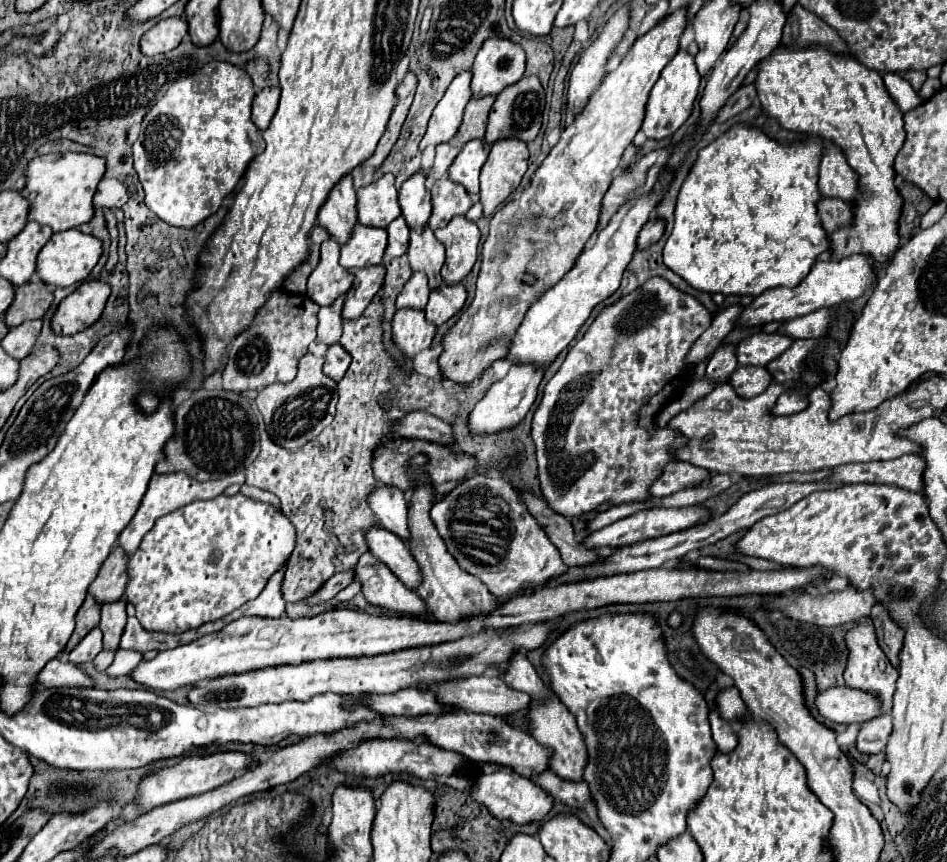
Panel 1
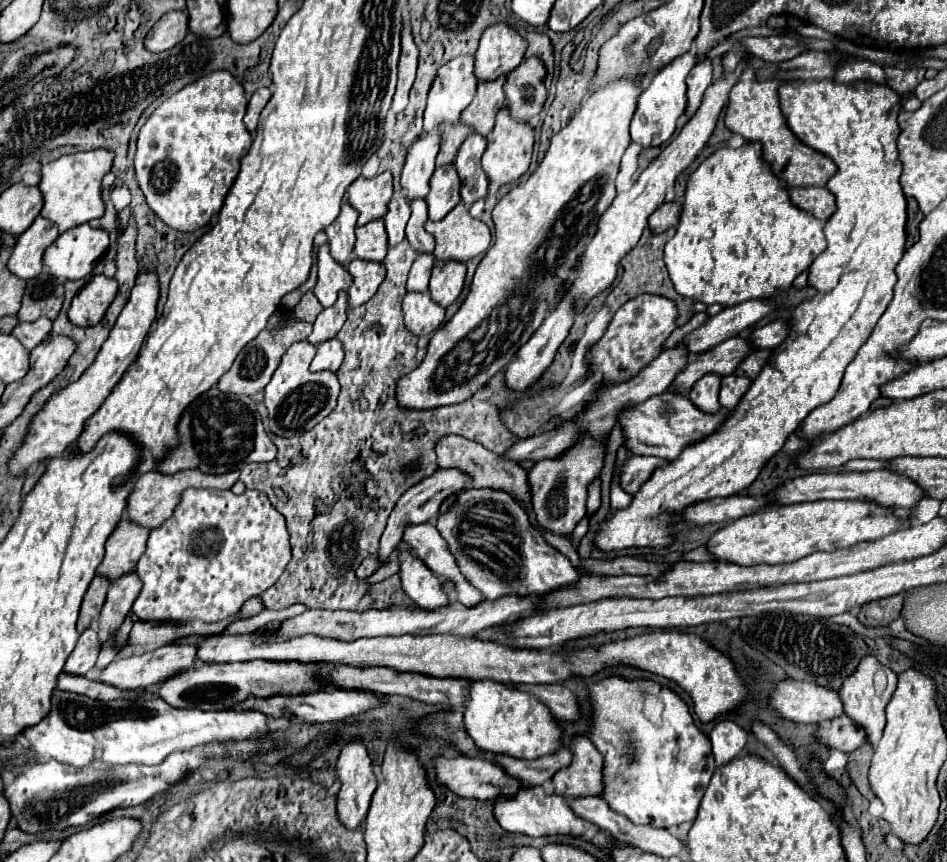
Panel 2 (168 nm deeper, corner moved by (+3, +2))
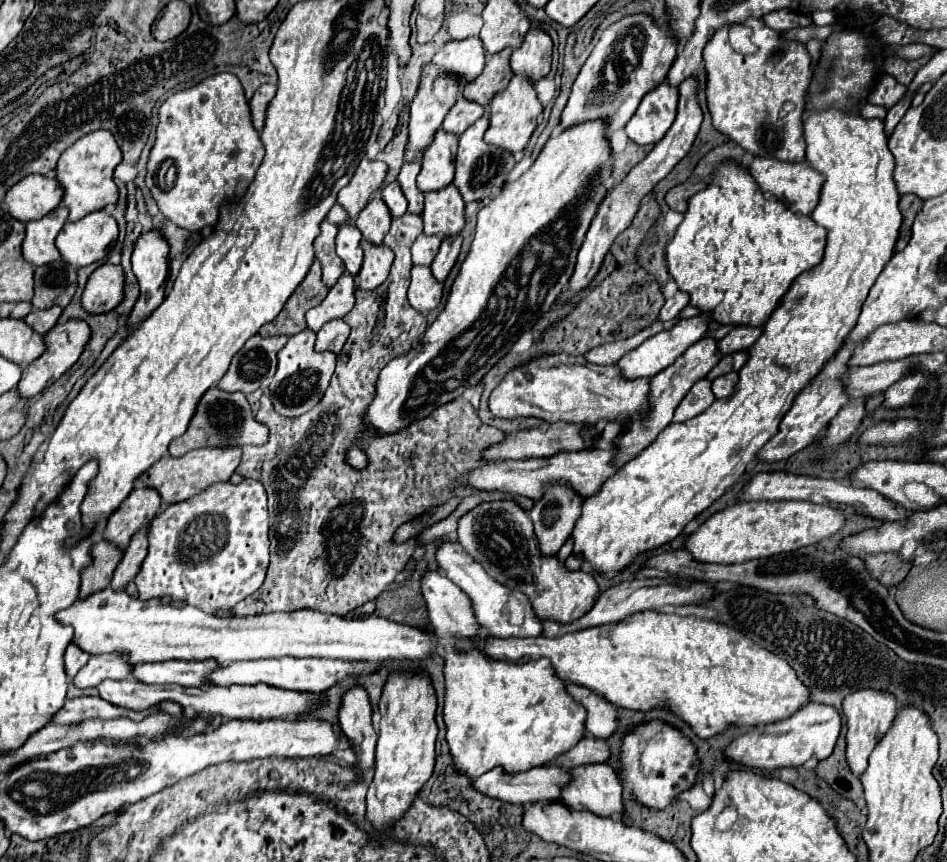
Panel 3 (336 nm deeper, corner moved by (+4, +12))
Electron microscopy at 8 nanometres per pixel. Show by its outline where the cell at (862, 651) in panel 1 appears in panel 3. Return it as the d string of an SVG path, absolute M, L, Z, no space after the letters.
M863 689L863 691L851 693L843 701L843 713L845 713L845 719L847 719L845 759L847 759L847 765L853 771L853 775L861 777L863 771L867 769L867 759L869 759L871 751L875 749L879 739L891 729L893 719L897 717L897 701L895 701L895 697L891 693Z

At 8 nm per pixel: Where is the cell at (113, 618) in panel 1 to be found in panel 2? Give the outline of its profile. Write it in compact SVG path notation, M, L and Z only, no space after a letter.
M134 573L124 575L110 585L106 603L104 603L100 619L98 619L98 633L102 637L108 637L110 629L118 629L122 625L122 621L126 619L126 615L132 609L134 599L138 597L140 589L142 589L142 581Z

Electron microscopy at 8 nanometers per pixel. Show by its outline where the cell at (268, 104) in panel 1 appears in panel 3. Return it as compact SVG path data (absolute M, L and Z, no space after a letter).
M261 85L261 87L257 89L257 93L253 95L251 103L249 103L249 105L251 105L253 125L255 125L255 129L257 129L259 133L263 131L263 125L265 125L265 111L267 111L267 107L269 107L269 103L271 103L275 91L277 91L275 85Z

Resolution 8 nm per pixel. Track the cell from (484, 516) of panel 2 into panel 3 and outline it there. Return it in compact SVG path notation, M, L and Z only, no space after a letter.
M513 501L477 505L459 519L457 535L465 551L469 551L469 555L477 559L493 579L529 597L539 619L573 623L573 619L579 619L581 615L585 615L585 611L589 611L589 607L593 607L593 599L597 599L599 595L599 587L591 573L569 573L559 565L557 557L543 557L539 553L533 523L529 515Z

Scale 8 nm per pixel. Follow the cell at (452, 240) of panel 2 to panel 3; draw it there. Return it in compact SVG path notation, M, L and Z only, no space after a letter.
M453 183L443 187L441 191L425 193L425 207L421 213L425 223L425 235L449 237L461 233L461 229L465 227L463 209L465 203Z

